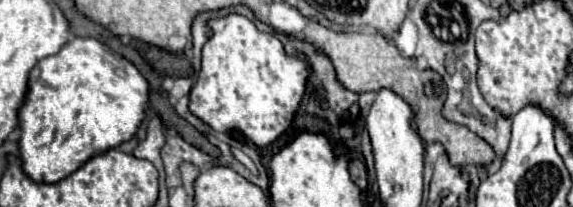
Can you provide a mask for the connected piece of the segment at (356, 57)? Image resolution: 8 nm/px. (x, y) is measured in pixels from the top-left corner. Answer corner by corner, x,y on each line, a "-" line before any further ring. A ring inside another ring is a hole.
314,22
314,32
304,32
302,38
308,42
314,42
322,52
330,56
334,62
338,80
348,88
354,90
356,94
368,92
368,90
380,90
380,88
390,88
398,96
406,98
410,106
414,106
416,112
416,126
424,142
442,142
446,152
450,154
450,162
456,166
464,164
490,164
496,158
494,148
474,134
468,126
450,122
442,116
442,108
446,102
446,84
442,76
434,70
418,70
414,58
406,58
400,54
396,44
386,40
382,34
372,34
372,32
334,32
326,26
320,26
-
426,80
426,86
424,86

